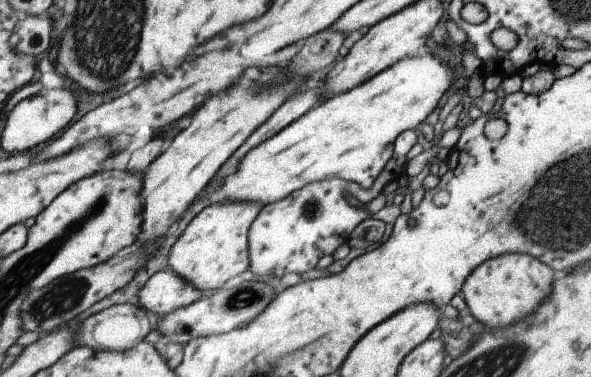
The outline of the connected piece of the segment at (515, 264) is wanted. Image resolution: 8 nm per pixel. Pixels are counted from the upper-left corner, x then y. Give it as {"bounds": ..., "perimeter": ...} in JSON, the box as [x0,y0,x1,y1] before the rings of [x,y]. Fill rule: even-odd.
{"bounds":[460,253,553,327],"perimeter":[[[510,253],[480,263],[463,280],[460,291],[469,313],[477,321],[484,323],[484,326],[505,327],[533,313],[537,303],[549,293],[545,285],[551,281],[553,271],[547,265],[537,263],[529,255]]]}

